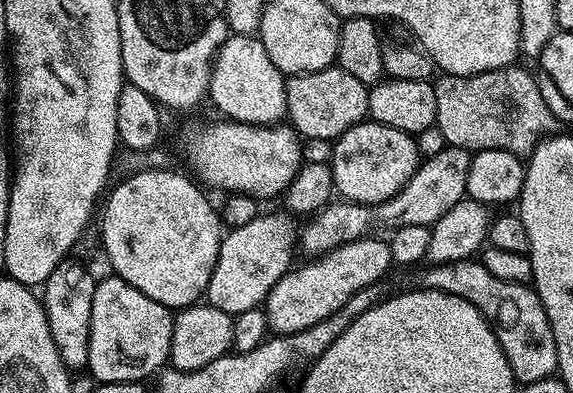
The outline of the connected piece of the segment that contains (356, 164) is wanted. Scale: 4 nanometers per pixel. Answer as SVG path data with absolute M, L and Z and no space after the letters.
M372 119L352 125L331 145L334 190L346 201L358 201L370 207L380 205L400 191L409 182L418 164L417 143L410 134Z

